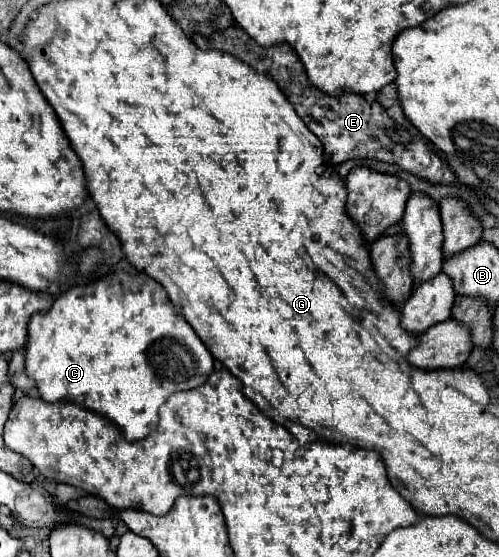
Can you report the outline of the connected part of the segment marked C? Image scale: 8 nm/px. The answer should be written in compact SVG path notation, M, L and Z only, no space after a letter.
M112 272L92 284L82 284L82 286L72 286L70 290L66 290L66 294L58 296L52 304L52 308L46 312L46 314L34 314L34 318L30 320L28 324L28 344L26 344L26 374L28 378L32 378L36 382L36 388L40 392L40 398L44 402L60 402L60 400L66 400L66 402L74 402L74 404L80 404L84 406L86 410L92 410L104 418L108 418L114 426L120 428L124 440L128 442L134 442L134 440L142 440L146 438L156 426L158 426L158 410L160 406L168 400L170 394L174 392L182 392L182 390L194 390L198 386L202 386L208 378L208 374L212 372L212 364L214 364L214 358L212 354L206 350L206 346L202 344L202 340L194 334L192 326L180 318L166 294L166 290L150 280L146 274L138 274L138 276L130 276L126 272Z

